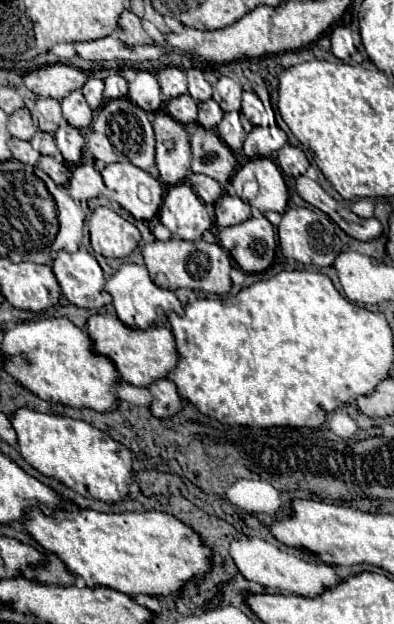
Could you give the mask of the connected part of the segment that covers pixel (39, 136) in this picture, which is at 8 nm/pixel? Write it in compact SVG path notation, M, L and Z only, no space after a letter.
M37 131L37 133L35 133L35 137L31 139L31 145L33 145L41 155L51 155L51 157L55 157L57 161L63 161L63 155L61 155L61 151L57 149L55 139L53 139L53 135L51 135L51 133Z

